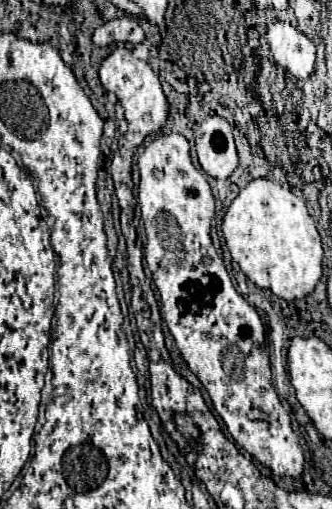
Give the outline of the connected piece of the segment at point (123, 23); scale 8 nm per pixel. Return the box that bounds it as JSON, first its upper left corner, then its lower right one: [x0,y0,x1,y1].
[94,17,146,47]

